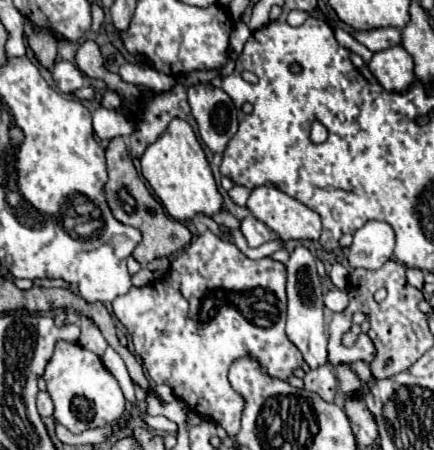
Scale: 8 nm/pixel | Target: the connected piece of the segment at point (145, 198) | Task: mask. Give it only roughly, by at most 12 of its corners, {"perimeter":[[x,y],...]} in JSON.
{"perimeter":[[123,138],[105,148],[107,204],[135,226],[141,266],[169,258],[191,232],[169,218],[137,174]]}

